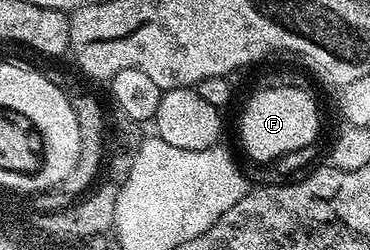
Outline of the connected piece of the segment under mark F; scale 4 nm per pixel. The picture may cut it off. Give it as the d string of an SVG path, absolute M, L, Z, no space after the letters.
M263 86L261 90L247 101L238 127L247 157L258 163L270 163L281 155L312 146L318 135L318 103L306 92L307 88Z

